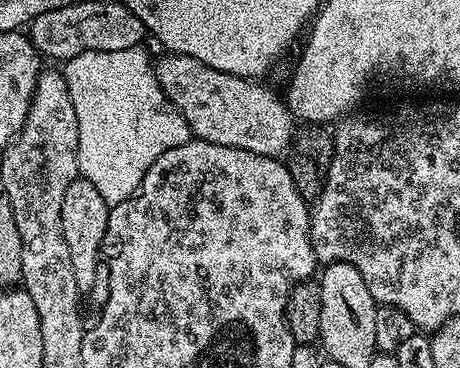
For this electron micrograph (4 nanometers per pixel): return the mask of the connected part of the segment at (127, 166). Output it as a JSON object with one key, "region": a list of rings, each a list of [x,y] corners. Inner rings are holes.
{"region":[[[143,48],[134,50],[118,50],[117,52],[109,52],[108,50],[90,50],[89,52],[81,52],[77,56],[66,59],[62,63],[61,73],[65,84],[69,88],[69,100],[73,100],[73,112],[77,112],[77,132],[79,133],[79,172],[82,177],[89,180],[89,184],[93,184],[93,188],[97,188],[97,192],[101,192],[101,196],[108,204],[123,202],[126,198],[131,197],[135,190],[142,184],[144,176],[147,174],[148,168],[157,160],[157,156],[161,156],[161,152],[165,152],[173,146],[180,146],[183,142],[188,141],[192,137],[192,132],[187,127],[187,122],[181,116],[181,112],[167,98],[167,94],[159,87],[159,81],[155,78],[155,71],[152,63],[147,63],[147,54]]]}

